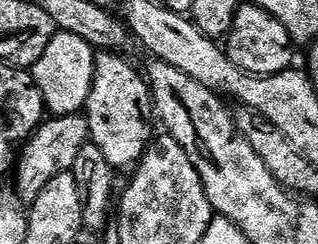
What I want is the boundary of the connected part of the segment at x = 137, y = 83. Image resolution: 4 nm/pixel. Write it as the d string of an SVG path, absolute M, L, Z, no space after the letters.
M100 51L94 63L94 79L83 114L88 118L91 144L106 155L113 170L131 170L139 165L154 136L154 102L152 90L145 78L130 62L116 51Z

